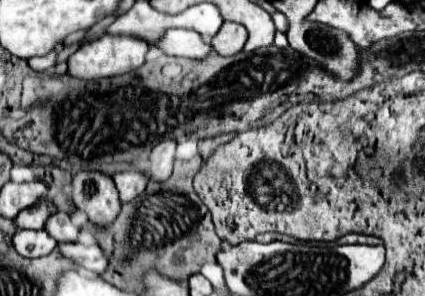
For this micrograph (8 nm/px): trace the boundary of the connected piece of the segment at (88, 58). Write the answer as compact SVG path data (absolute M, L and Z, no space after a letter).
M105 35L95 43L89 43L81 49L77 49L77 53L73 53L69 57L69 75L77 77L77 79L85 79L85 81L93 81L93 79L103 79L103 77L115 77L115 75L125 75L129 71L139 69L141 65L145 65L145 55L149 51L149 45L143 43L141 39L131 39L131 37L117 37L117 35Z

